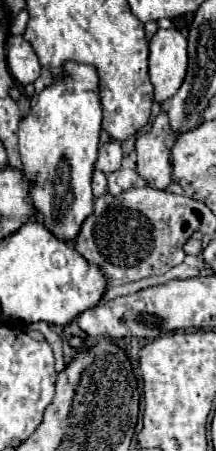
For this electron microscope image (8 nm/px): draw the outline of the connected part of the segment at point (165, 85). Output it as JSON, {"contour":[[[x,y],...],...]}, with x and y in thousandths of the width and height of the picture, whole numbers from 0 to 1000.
{"contour":[[[736,64],[690,95],[690,171],[718,197],[718,224],[792,220],[866,162],[866,86],[819,64]]]}

